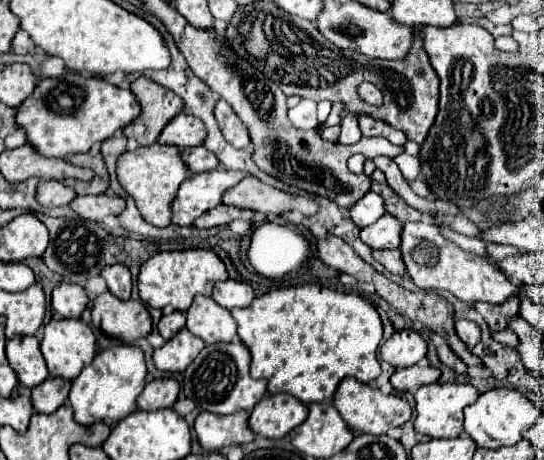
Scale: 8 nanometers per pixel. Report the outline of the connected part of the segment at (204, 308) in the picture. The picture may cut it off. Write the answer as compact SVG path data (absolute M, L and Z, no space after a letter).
M194 296L186 312L186 328L204 340L204 344L236 340L236 320L226 308L220 308L212 298Z

